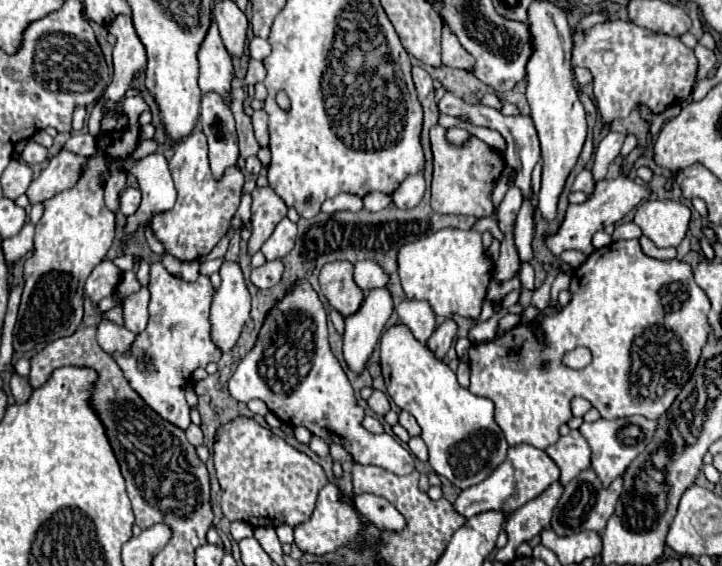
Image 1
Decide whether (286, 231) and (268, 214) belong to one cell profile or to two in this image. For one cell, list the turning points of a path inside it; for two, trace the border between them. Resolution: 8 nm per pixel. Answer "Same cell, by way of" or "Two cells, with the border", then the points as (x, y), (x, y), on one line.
Two cells, with the border (261, 250), (264, 242), (270, 238), (280, 220), (287, 217)

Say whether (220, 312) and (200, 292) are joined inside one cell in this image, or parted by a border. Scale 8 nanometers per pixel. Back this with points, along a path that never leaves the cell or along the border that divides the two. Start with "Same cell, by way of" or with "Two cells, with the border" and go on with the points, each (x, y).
Two cells, with the border (215, 289), (209, 315), (211, 324), (211, 339), (223, 353)

